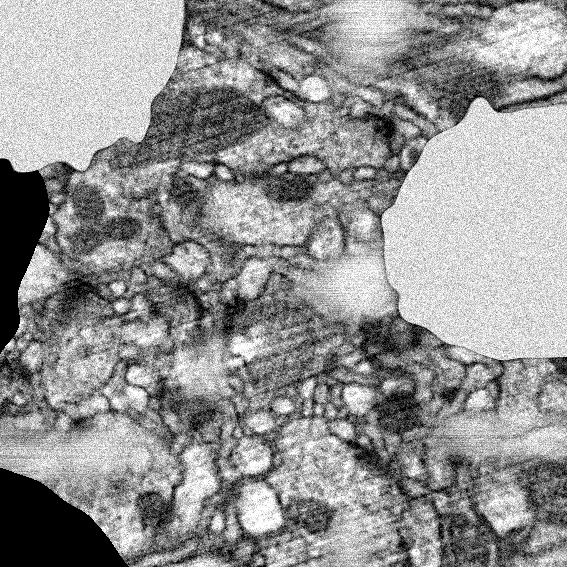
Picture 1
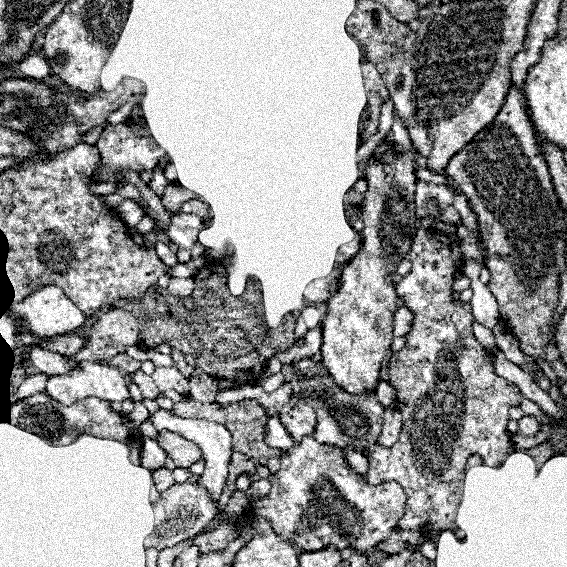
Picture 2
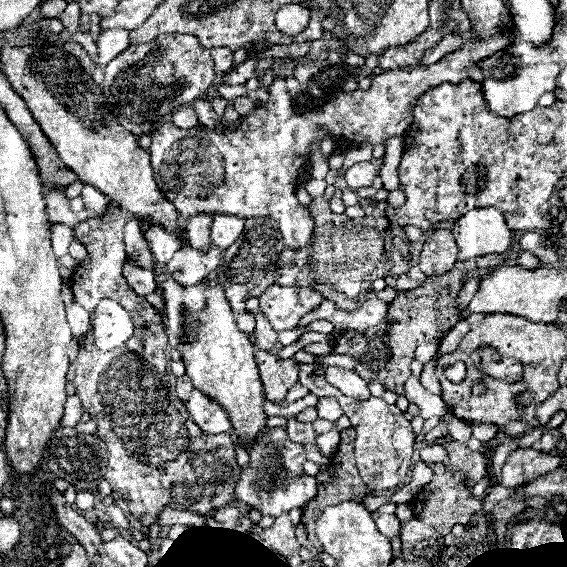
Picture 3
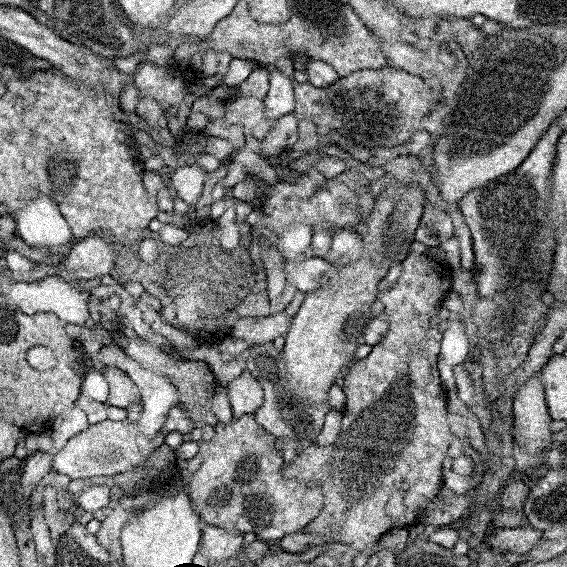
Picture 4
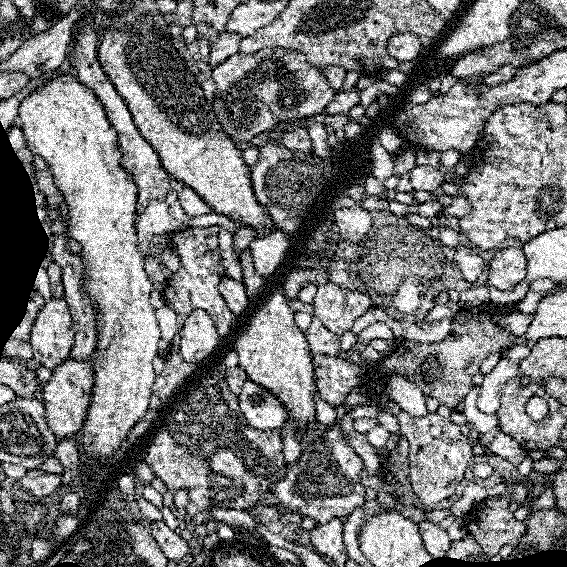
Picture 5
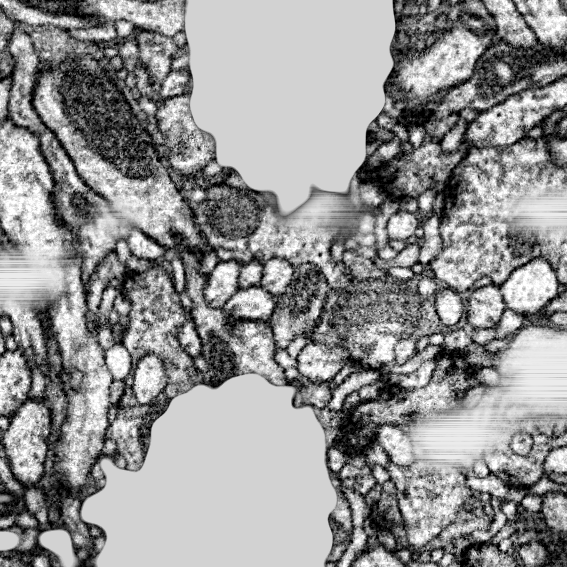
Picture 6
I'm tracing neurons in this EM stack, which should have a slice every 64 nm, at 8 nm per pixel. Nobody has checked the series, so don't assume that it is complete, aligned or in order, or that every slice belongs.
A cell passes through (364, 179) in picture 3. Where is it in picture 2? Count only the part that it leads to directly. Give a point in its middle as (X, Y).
(184, 230)

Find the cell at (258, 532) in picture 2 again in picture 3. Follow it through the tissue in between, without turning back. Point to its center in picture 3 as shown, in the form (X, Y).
(347, 533)

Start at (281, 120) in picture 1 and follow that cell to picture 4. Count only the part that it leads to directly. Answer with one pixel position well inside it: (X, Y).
(420, 369)

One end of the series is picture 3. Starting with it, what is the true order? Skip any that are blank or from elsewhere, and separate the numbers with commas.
3, 5, 6, 1, 4, 2

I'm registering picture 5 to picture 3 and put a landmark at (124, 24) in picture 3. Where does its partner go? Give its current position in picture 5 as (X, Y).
(231, 33)

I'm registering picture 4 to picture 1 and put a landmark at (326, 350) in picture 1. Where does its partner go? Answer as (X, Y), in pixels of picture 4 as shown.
(219, 233)

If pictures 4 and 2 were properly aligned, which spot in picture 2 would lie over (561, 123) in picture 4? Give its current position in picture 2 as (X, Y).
(521, 66)

